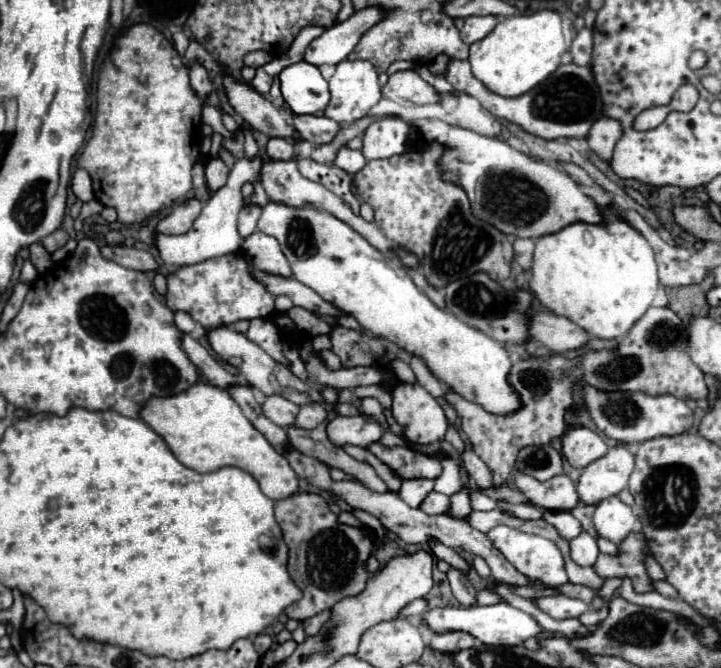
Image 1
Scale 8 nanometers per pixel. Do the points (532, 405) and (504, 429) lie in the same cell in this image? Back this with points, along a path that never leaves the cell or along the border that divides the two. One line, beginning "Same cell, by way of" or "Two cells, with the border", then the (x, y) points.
Same cell, by way of (520, 423)

